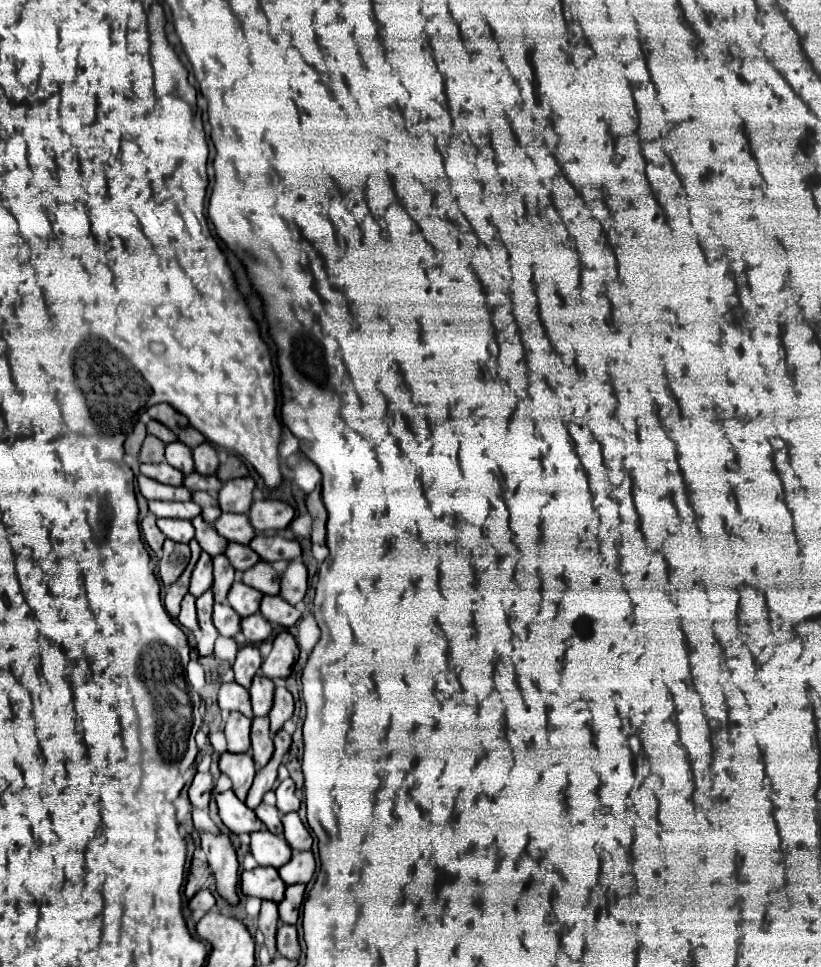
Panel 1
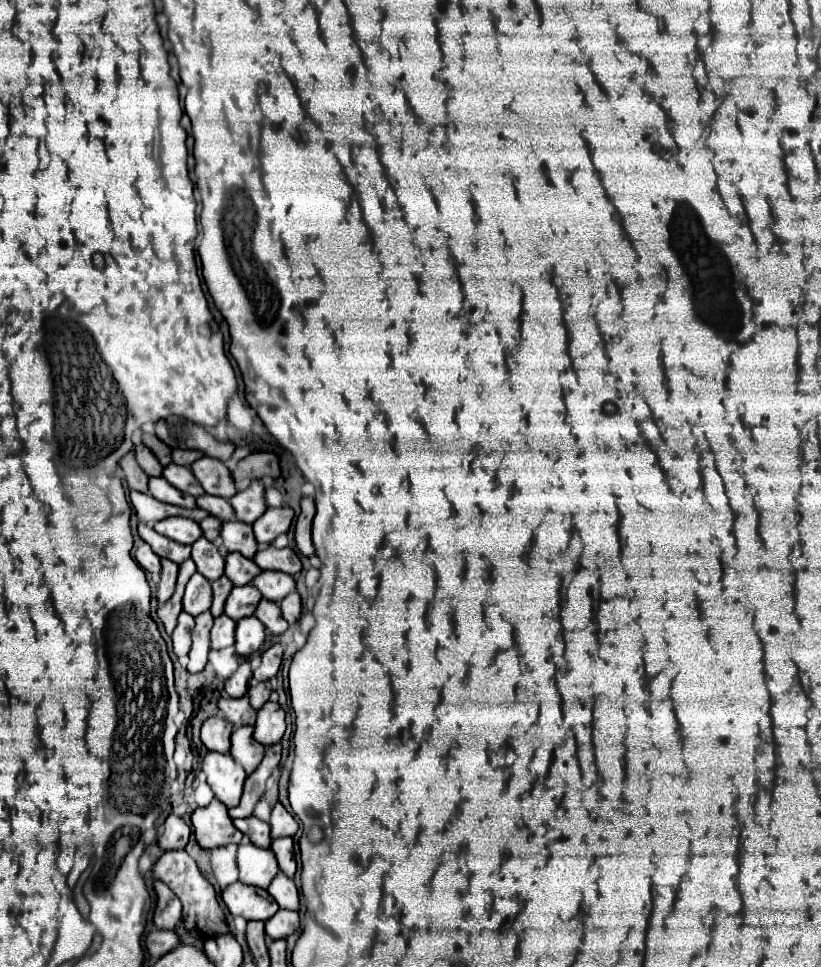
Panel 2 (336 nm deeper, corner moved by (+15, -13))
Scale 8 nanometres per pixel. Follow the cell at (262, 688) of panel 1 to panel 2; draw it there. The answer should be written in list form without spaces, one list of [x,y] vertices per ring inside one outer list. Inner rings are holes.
[[[253,683],[251,689],[249,689],[249,703],[251,703],[251,707],[255,711],[261,709],[269,701],[269,695],[271,695],[271,685],[269,683]]]

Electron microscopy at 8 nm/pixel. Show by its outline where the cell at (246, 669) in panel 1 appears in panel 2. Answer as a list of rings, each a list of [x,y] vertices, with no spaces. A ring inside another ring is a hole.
[[[241,663],[237,667],[237,671],[225,681],[225,691],[229,697],[243,697],[249,689],[249,683],[253,681],[253,673],[251,673],[251,667],[249,663]]]

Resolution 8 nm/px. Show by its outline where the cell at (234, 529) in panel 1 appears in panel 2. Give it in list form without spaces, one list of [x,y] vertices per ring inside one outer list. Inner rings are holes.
[[[225,521],[221,527],[221,539],[227,551],[243,553],[247,559],[253,559],[257,553],[257,541],[253,537],[253,529],[247,523]]]

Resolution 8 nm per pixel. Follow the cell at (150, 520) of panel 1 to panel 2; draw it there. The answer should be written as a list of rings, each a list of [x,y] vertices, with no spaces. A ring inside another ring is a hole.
[[[141,543],[135,551],[135,559],[137,563],[149,571],[149,573],[159,573],[161,571],[161,559],[153,553],[153,549],[147,545],[147,543]]]

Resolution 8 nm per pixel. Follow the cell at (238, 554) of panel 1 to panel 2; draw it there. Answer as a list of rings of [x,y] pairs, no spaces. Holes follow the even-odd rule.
[[[229,553],[225,557],[225,575],[233,581],[233,585],[247,585],[259,573],[261,569],[255,565],[255,561],[243,557],[241,553]]]

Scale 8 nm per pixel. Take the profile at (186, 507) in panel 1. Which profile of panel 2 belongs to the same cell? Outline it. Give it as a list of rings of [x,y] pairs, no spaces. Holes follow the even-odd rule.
[[[183,517],[161,519],[155,523],[155,531],[177,541],[177,543],[183,543],[183,545],[191,545],[193,541],[197,541],[203,535],[197,521],[183,519]]]

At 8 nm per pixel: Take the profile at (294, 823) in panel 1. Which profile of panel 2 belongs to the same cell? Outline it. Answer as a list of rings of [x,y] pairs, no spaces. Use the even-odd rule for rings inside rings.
[[[279,837],[271,843],[271,851],[275,853],[277,857],[277,863],[279,863],[279,869],[293,877],[295,875],[295,869],[297,869],[297,863],[295,863],[295,857],[293,857],[293,839],[291,837]]]

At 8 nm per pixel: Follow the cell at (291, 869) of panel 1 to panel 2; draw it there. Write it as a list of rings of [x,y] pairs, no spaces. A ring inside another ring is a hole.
[[[279,871],[275,875],[275,879],[271,881],[271,885],[267,887],[267,891],[281,909],[299,909],[299,891],[297,891],[293,879],[287,877],[285,873]]]

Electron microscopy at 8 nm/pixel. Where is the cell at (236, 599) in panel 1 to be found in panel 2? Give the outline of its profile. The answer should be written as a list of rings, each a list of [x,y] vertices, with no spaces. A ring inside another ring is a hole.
[[[253,585],[235,587],[227,597],[225,615],[229,615],[233,621],[249,617],[255,613],[259,601],[261,601],[261,593]]]

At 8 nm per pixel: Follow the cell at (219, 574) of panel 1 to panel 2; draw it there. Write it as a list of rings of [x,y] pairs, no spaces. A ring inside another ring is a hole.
[[[223,575],[219,577],[217,581],[211,583],[213,585],[213,605],[211,605],[211,615],[213,617],[219,617],[223,613],[223,605],[225,605],[225,599],[229,597],[231,589],[233,589],[233,583]]]

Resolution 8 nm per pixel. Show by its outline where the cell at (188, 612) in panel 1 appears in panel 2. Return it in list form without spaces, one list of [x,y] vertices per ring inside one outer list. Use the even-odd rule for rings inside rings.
[[[183,611],[183,613],[179,615],[179,623],[177,623],[177,627],[175,627],[173,635],[171,635],[171,639],[173,639],[173,651],[175,651],[177,657],[183,657],[183,655],[189,653],[189,649],[191,649],[191,631],[193,631],[193,625],[195,625],[193,615],[189,615],[189,613]]]

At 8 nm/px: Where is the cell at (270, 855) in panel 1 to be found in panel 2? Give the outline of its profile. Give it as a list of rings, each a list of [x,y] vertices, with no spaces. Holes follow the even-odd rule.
[[[253,843],[239,845],[237,865],[239,865],[239,881],[253,885],[253,887],[261,887],[261,889],[267,889],[269,881],[279,871],[273,851],[255,847]]]

